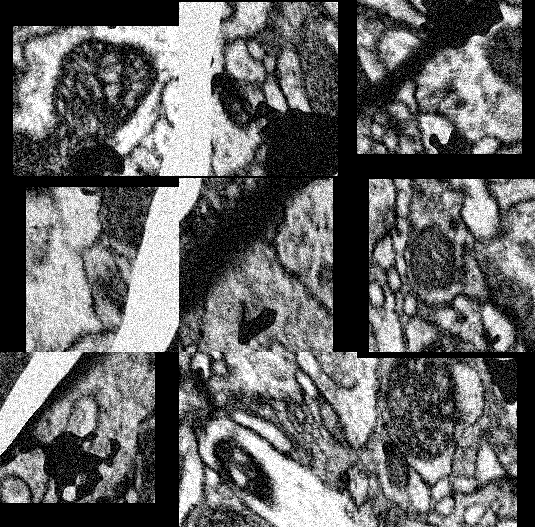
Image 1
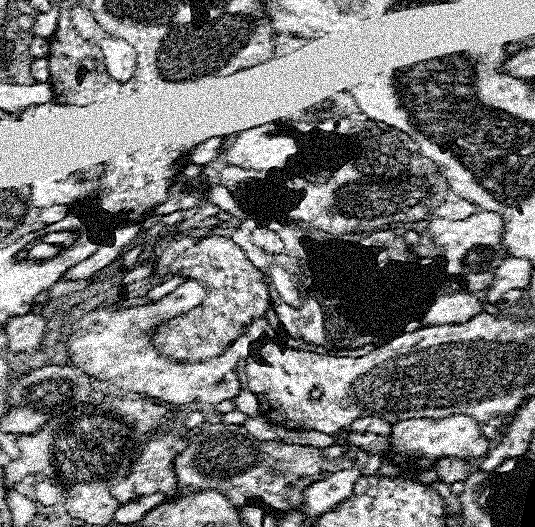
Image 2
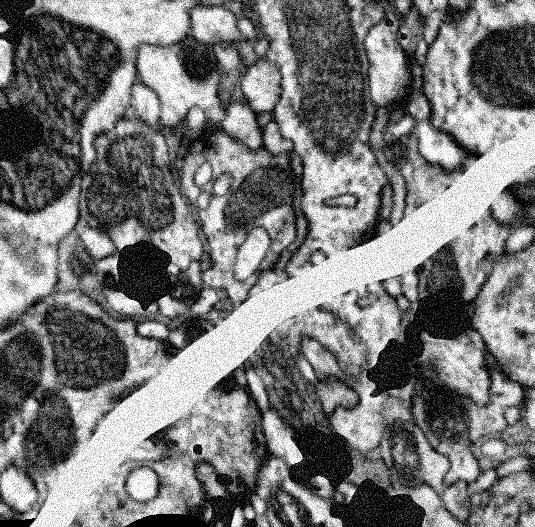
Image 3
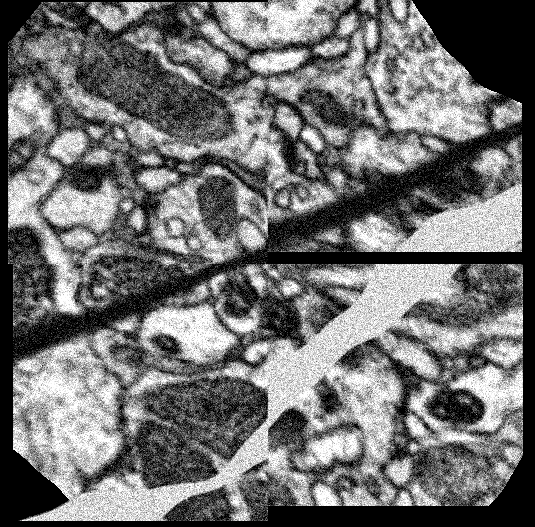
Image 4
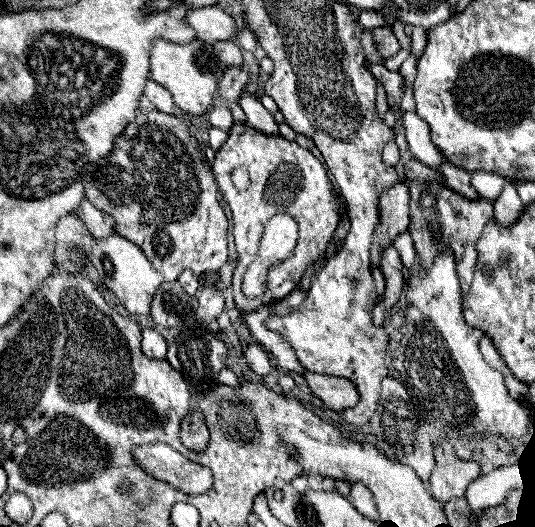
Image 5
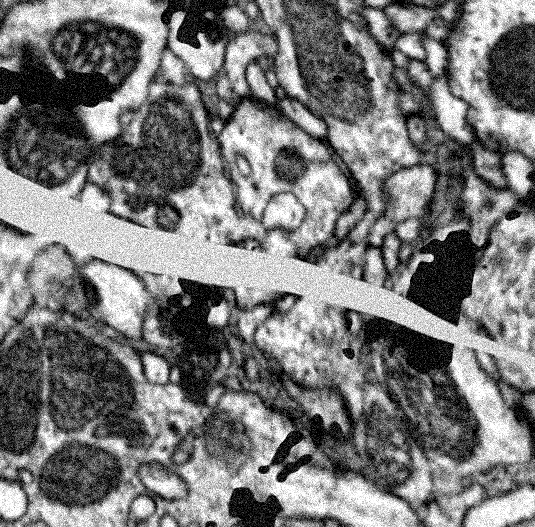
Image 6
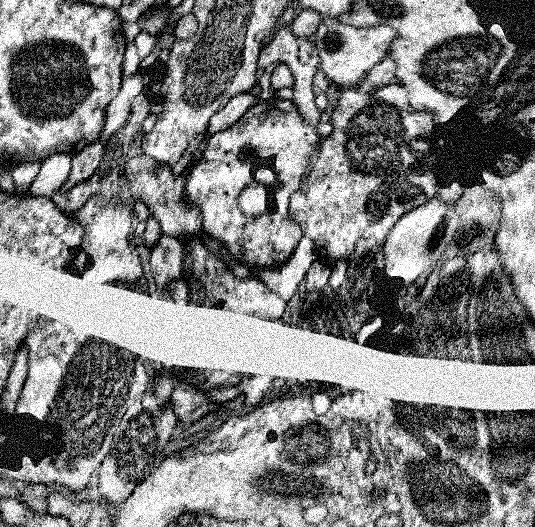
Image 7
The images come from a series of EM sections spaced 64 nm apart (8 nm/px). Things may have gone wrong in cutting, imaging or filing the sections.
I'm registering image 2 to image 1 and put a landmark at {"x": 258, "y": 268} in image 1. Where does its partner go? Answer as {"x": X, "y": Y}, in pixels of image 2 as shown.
{"x": 252, "y": 297}

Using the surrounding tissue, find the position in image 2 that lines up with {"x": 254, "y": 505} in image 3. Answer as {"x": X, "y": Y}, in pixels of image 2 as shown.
{"x": 47, "y": 222}

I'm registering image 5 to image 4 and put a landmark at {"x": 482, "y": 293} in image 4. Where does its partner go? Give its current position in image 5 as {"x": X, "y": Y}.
{"x": 384, "y": 438}

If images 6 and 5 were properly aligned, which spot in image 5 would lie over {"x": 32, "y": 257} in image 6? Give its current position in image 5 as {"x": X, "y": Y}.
{"x": 46, "y": 222}

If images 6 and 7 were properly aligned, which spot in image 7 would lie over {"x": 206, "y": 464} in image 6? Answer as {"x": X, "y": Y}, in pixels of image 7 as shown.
{"x": 330, "y": 469}

